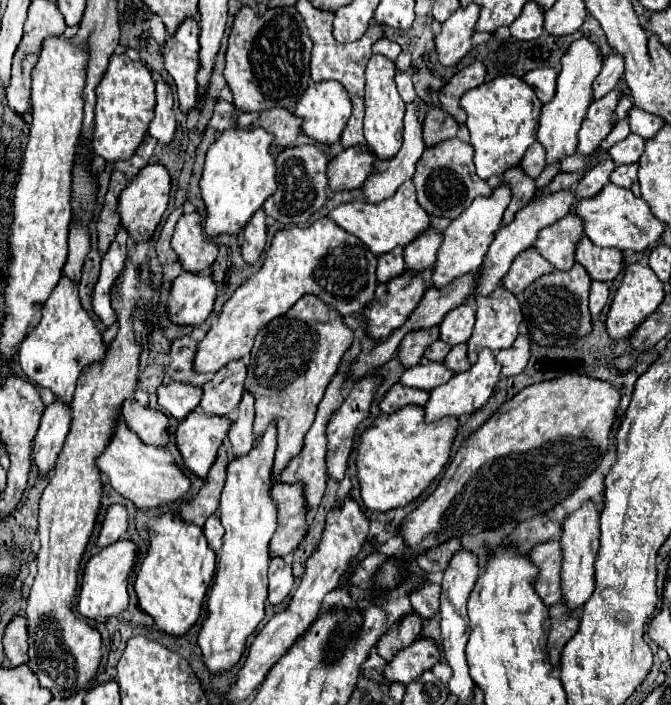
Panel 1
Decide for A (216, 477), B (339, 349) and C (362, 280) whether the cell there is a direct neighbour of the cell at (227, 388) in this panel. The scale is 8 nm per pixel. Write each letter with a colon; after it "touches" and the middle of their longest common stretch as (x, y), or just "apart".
A: apart
B: touches (243, 387)
C: touches (227, 363)

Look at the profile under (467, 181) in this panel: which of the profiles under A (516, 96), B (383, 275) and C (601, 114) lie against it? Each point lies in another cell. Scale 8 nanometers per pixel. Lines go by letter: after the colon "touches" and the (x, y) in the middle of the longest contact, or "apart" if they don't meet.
A: touches (474, 164)
B: apart
C: apart

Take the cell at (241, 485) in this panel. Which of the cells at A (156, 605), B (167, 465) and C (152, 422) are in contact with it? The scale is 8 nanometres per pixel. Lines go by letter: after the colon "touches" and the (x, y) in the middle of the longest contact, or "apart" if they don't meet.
A: touches (216, 556)
B: apart
C: apart

